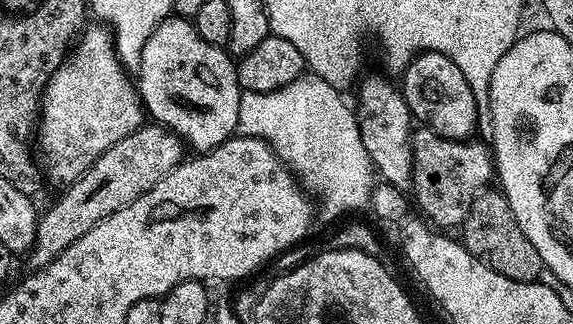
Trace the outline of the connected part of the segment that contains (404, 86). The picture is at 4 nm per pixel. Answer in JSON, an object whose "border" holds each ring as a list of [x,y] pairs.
{"border":[[[420,53],[413,57],[410,65],[400,74],[402,98],[410,108],[413,120],[431,129],[441,137],[451,137],[453,141],[470,139],[475,136],[480,110],[468,87],[468,79],[460,72],[460,67],[439,53]]]}

